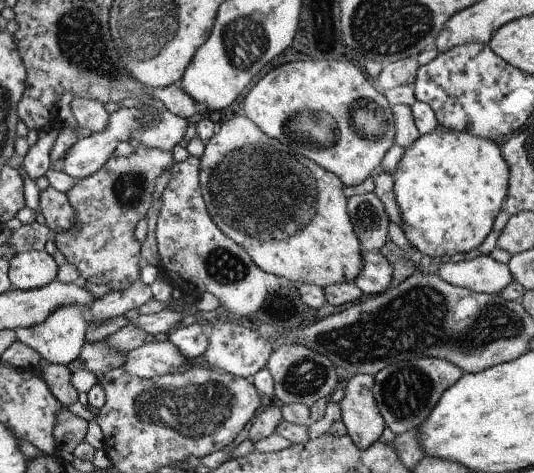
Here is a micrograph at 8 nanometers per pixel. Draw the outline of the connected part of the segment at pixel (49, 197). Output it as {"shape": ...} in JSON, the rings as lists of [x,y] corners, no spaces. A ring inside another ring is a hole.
{"shape":[[[48,186],[39,195],[41,213],[53,235],[70,230],[76,224],[76,212],[66,194]]]}

